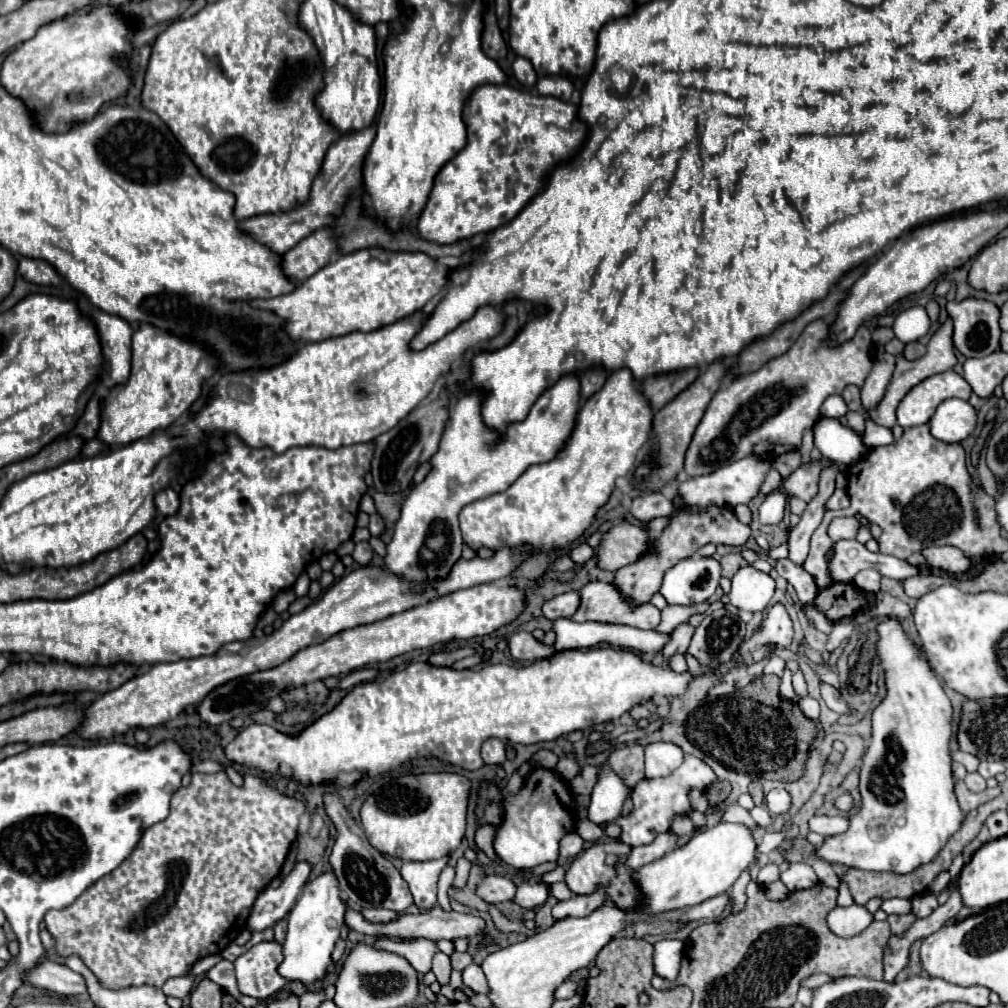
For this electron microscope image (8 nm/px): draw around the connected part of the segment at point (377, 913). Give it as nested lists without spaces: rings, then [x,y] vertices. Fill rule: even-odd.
[[[370,908],[370,910],[362,910],[362,916],[372,924],[386,924],[386,922],[392,922],[398,914],[384,908]]]

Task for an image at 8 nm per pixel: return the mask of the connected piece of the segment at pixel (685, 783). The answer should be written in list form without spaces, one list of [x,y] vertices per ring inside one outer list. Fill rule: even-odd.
[[[686,754],[680,768],[676,768],[672,774],[664,778],[642,778],[632,790],[632,802],[634,802],[632,812],[628,816],[618,816],[614,820],[614,824],[622,828],[620,840],[630,848],[652,844],[658,834],[670,830],[674,816],[688,816],[688,812],[692,810],[690,792],[692,790],[706,792],[714,782],[718,782],[718,776],[714,774],[714,770],[692,754]]]

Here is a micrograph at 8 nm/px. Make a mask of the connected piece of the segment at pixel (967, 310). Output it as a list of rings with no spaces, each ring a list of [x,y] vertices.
[[[976,298],[948,301],[946,310],[954,320],[954,346],[966,358],[982,358],[1000,348],[1000,310],[992,302]]]

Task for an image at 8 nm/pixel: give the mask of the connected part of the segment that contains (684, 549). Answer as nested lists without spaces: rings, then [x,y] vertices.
[[[708,506],[708,510],[700,516],[690,514],[690,512],[676,512],[670,516],[668,528],[654,538],[654,550],[642,556],[638,562],[624,566],[622,570],[616,572],[614,586],[630,600],[632,606],[642,606],[650,602],[650,598],[658,592],[658,586],[662,584],[662,574],[678,564],[680,560],[692,558],[698,554],[698,550],[706,544],[728,544],[728,546],[744,546],[746,540],[750,538],[750,526],[742,524],[730,508],[720,508],[720,506]]]

